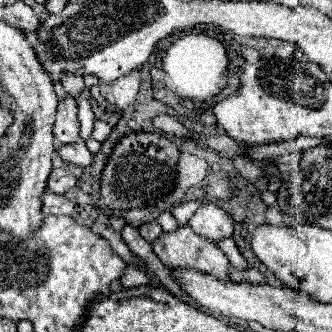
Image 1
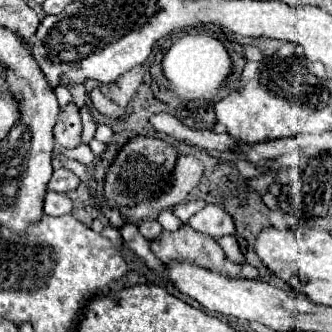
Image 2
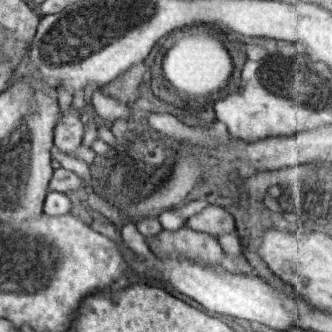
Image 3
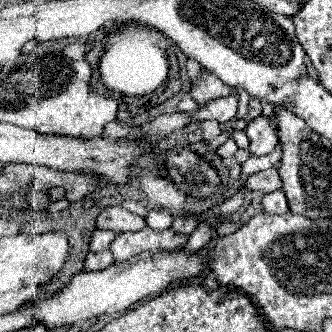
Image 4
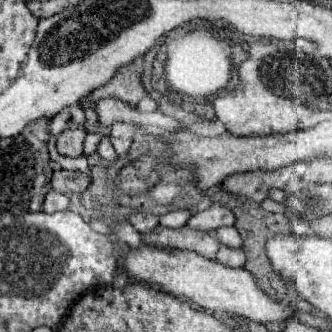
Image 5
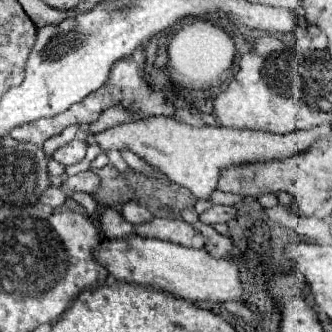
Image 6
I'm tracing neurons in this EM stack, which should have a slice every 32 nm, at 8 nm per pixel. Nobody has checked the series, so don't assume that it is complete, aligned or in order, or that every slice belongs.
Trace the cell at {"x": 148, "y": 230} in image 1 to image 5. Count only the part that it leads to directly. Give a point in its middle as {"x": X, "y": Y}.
{"x": 143, "y": 222}

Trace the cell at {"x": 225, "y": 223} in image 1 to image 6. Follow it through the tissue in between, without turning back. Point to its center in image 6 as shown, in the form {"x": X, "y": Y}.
{"x": 216, "y": 214}

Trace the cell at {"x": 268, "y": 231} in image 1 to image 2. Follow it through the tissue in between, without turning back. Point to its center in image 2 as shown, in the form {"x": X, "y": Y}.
{"x": 314, "y": 263}

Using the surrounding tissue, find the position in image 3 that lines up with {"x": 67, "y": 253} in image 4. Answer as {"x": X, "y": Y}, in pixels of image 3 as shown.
{"x": 264, "y": 253}

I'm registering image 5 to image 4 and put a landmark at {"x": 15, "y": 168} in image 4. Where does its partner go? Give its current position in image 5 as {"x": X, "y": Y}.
{"x": 316, "y": 168}

